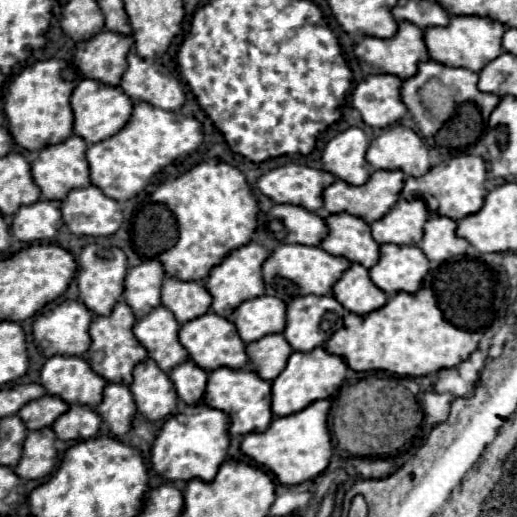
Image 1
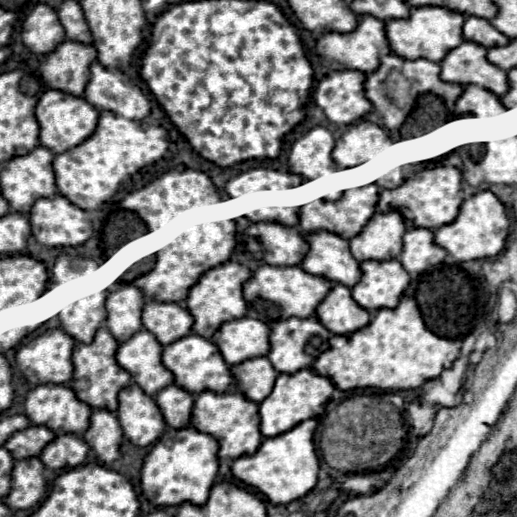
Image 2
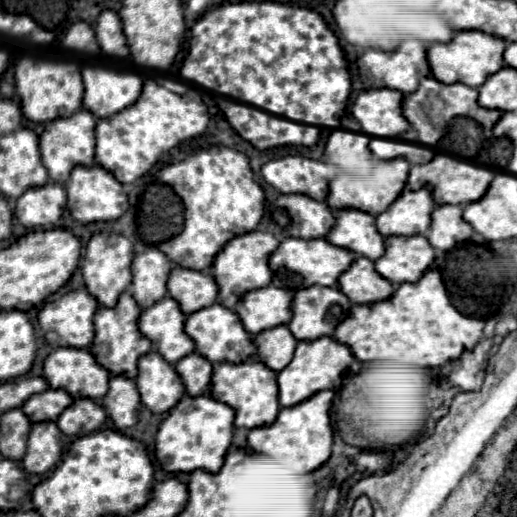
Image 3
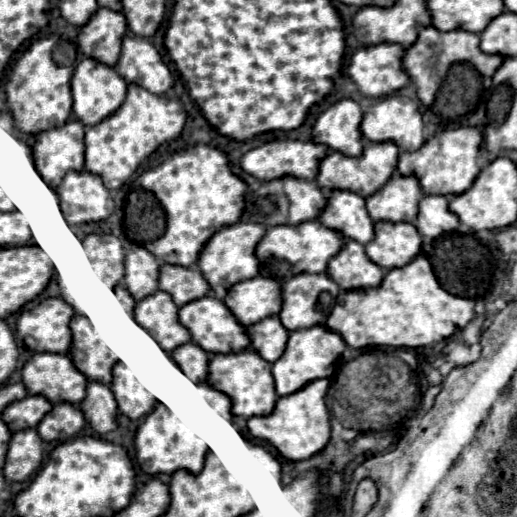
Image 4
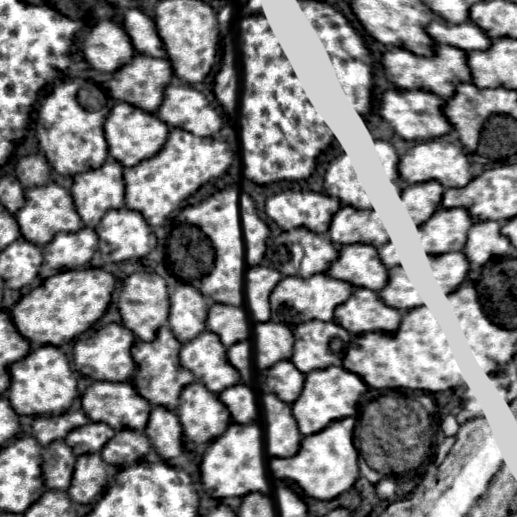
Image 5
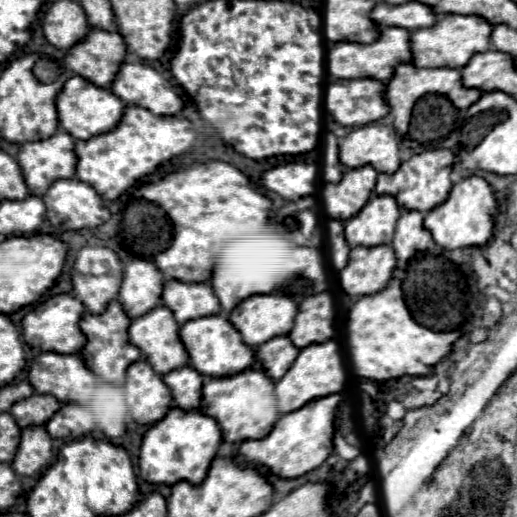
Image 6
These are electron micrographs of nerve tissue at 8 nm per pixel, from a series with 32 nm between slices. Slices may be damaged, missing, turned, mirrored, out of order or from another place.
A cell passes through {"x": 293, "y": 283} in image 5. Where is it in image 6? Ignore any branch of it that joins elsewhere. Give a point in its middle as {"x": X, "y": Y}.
{"x": 303, "y": 272}

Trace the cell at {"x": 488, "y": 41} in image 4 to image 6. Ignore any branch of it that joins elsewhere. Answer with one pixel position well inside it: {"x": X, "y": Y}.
{"x": 493, "y": 71}

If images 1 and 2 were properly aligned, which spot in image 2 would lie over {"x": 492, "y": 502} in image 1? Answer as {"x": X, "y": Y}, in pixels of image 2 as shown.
{"x": 481, "y": 509}

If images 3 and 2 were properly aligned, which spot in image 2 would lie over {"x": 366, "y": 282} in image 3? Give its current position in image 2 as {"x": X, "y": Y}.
{"x": 346, "y": 311}

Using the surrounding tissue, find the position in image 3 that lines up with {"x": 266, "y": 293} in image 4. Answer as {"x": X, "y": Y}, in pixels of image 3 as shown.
{"x": 279, "y": 302}

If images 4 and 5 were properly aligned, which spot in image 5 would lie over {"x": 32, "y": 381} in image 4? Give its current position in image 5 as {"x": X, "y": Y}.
{"x": 91, "y": 409}

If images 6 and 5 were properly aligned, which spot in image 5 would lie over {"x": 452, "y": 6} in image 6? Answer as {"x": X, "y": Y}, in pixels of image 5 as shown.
{"x": 508, "y": 30}

